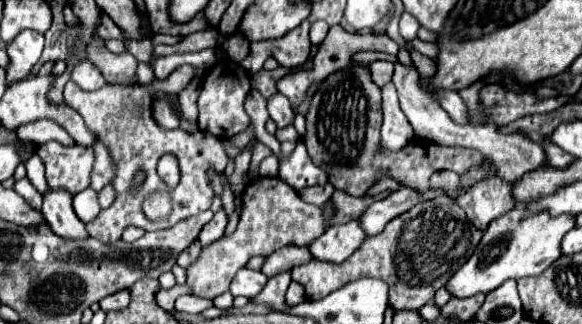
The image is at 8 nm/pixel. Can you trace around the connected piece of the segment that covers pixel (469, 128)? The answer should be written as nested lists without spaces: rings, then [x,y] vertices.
[[[395,63],[395,75],[393,75],[393,83],[397,87],[399,93],[399,103],[401,103],[401,111],[407,115],[411,127],[415,129],[415,133],[419,137],[423,137],[425,141],[437,143],[437,145],[455,145],[455,147],[473,147],[479,149],[487,159],[497,163],[499,175],[501,179],[515,183],[521,179],[523,173],[537,169],[539,165],[545,163],[545,151],[539,143],[533,143],[527,135],[521,135],[521,131],[511,131],[511,133],[503,133],[499,125],[489,123],[489,125],[479,125],[473,127],[471,123],[467,125],[457,125],[453,123],[453,119],[449,119],[449,115],[445,113],[445,109],[433,101],[421,87],[419,87],[419,71],[415,65],[403,65],[403,63]]]

